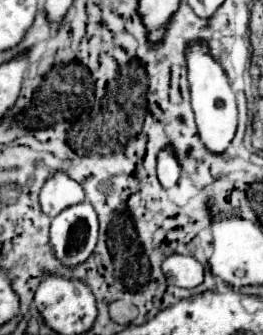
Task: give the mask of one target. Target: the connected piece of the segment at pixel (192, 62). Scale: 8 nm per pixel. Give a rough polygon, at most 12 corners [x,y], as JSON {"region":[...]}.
{"region":[[201,39],[185,47],[191,107],[213,153],[231,143],[237,101]]}

